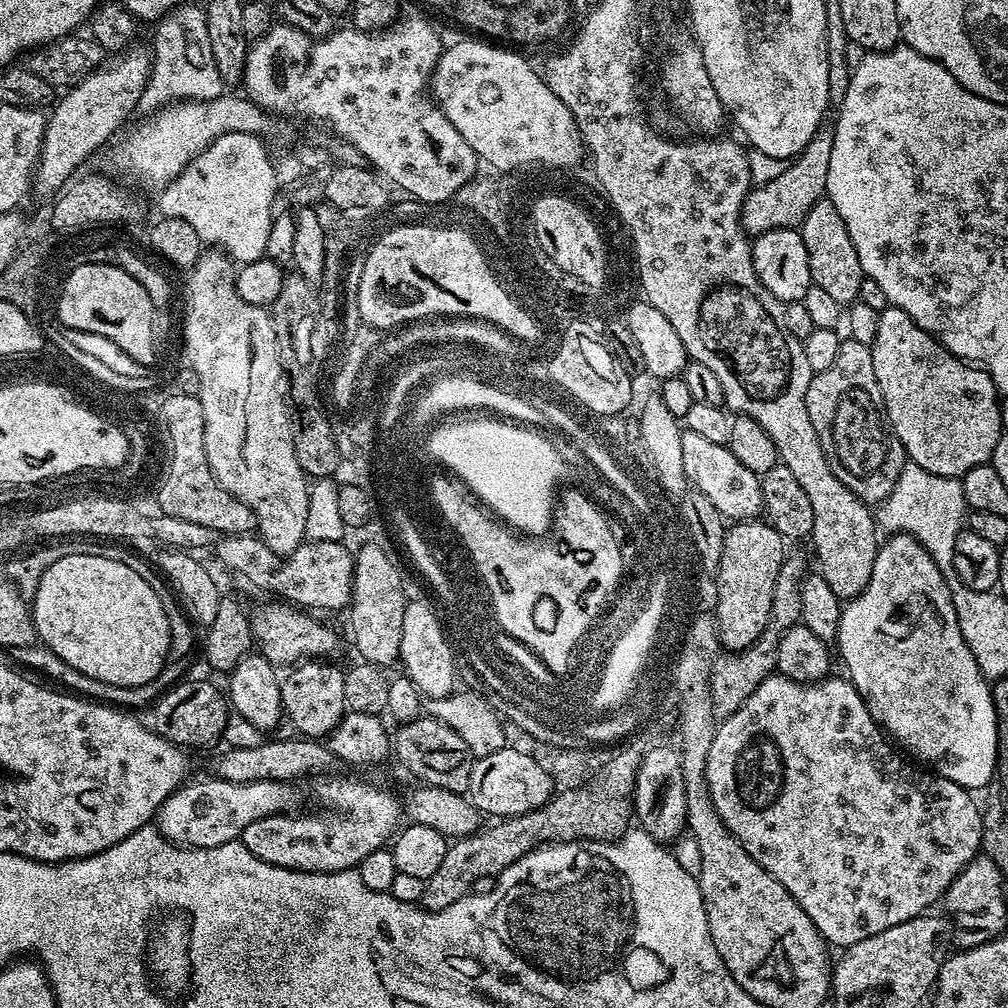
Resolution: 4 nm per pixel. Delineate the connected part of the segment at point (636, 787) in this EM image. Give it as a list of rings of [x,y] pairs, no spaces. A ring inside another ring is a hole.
[[[675,747],[652,748],[640,760],[634,771],[634,783],[630,789],[634,816],[640,819],[639,827],[659,842],[676,840],[685,831],[688,822],[686,810],[686,782],[682,778],[680,753]]]

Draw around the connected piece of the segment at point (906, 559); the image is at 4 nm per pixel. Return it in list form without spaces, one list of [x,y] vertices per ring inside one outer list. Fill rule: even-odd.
[[[897,532],[887,538],[889,540],[885,544],[883,541],[876,549],[874,570],[870,574],[870,582],[866,590],[861,596],[847,601],[840,614],[838,641],[840,640],[840,656],[844,659],[845,666],[848,667],[847,679],[851,680],[852,685],[856,687],[858,694],[864,699],[864,705],[870,710],[877,724],[905,753],[913,752],[913,754],[908,754],[915,757],[917,761],[923,762],[931,771],[945,776],[947,780],[958,786],[969,790],[984,788],[991,780],[993,783],[996,776],[996,707],[992,704],[989,681],[981,674],[978,662],[974,662],[974,654],[970,652],[970,646],[966,646],[966,638],[962,638],[962,630],[958,626],[958,618],[952,601],[953,589],[948,588],[947,582],[944,581],[944,576],[940,573],[943,571],[941,565],[937,564],[936,557],[931,556],[924,549],[924,545],[907,532]]]

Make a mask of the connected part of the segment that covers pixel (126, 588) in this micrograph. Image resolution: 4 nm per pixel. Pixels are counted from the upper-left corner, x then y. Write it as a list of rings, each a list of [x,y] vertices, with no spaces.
[[[70,554],[58,560],[49,567],[41,576],[38,582],[35,596],[30,601],[32,623],[35,629],[35,635],[49,648],[47,650],[53,657],[61,659],[62,662],[68,663],[76,671],[84,675],[92,676],[94,679],[101,680],[108,684],[117,684],[118,687],[142,688],[149,684],[155,676],[159,676],[165,664],[169,663],[170,653],[172,651],[172,625],[173,621],[168,620],[168,612],[164,609],[164,604],[160,601],[158,593],[152,589],[152,584],[143,576],[143,571],[126,566],[122,562],[114,561],[109,558],[91,557],[90,554]]]

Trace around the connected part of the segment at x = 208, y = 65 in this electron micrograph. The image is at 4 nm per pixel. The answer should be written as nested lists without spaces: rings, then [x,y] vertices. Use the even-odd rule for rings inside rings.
[[[177,5],[160,18],[152,45],[152,68],[141,96],[143,103],[168,106],[186,100],[216,100],[224,90],[211,53],[203,7]]]

